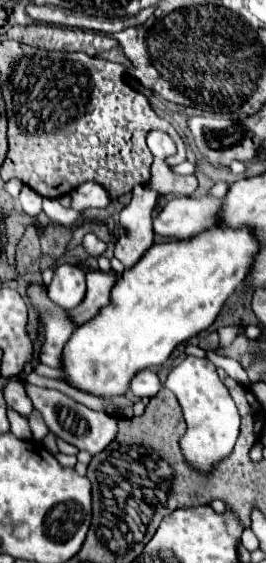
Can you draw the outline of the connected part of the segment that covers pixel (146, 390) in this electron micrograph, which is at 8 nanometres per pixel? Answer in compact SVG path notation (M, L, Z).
M150 369L140 371L130 383L130 391L136 397L154 397L160 389L162 389L162 383L160 383L158 375L154 371L150 371Z

